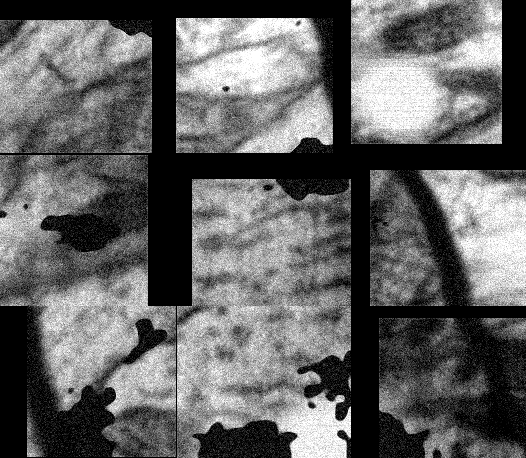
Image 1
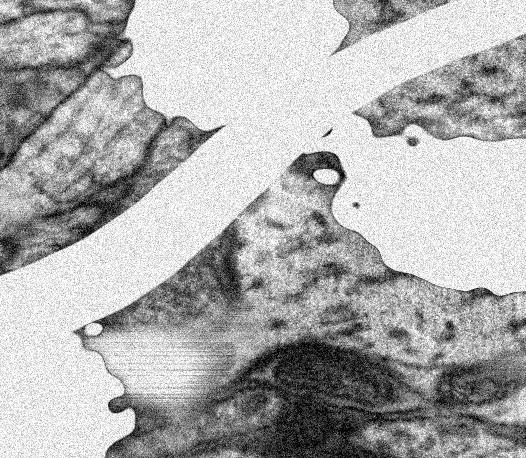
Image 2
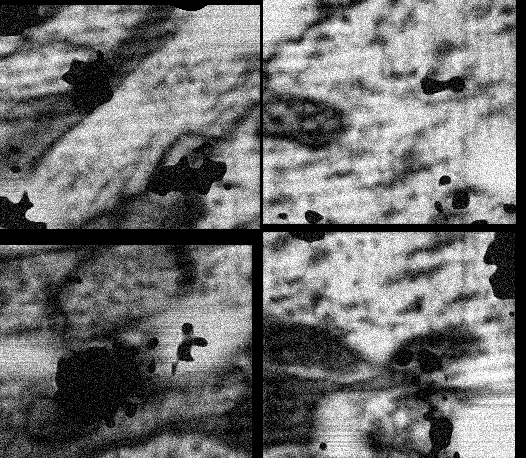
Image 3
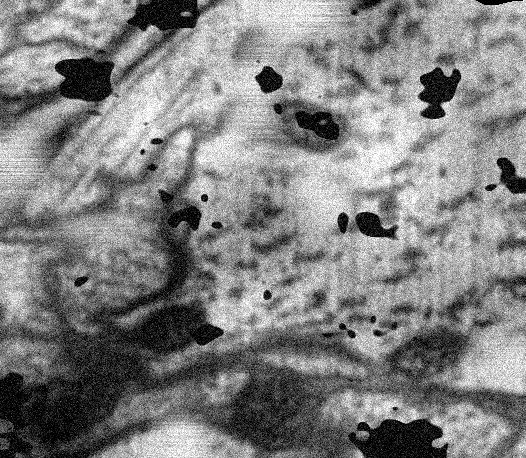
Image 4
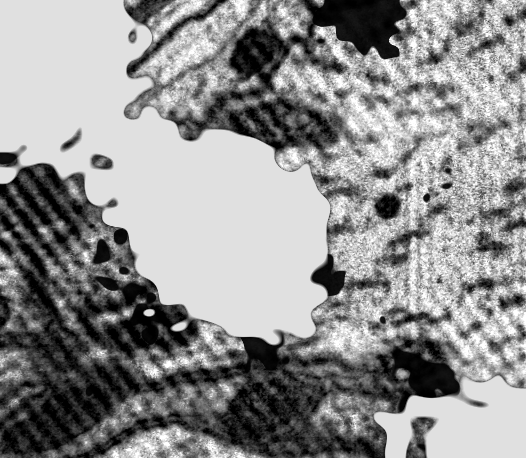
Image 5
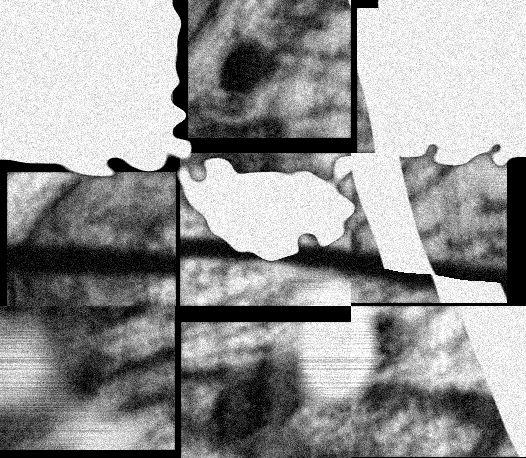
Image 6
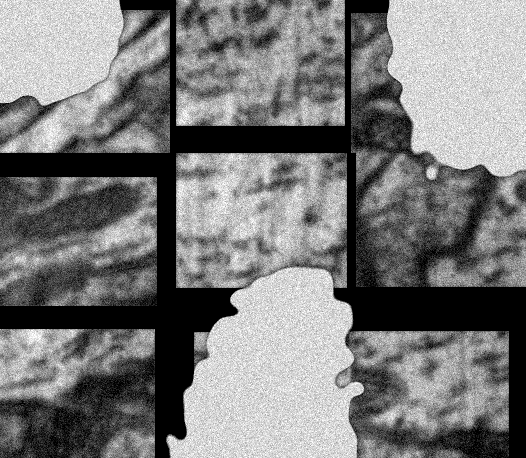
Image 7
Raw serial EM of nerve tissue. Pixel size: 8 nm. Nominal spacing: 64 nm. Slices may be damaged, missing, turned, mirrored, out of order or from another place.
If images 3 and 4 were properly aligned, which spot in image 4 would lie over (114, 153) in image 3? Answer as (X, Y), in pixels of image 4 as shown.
(117, 149)

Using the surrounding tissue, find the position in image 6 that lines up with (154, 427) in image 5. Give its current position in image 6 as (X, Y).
(143, 404)

